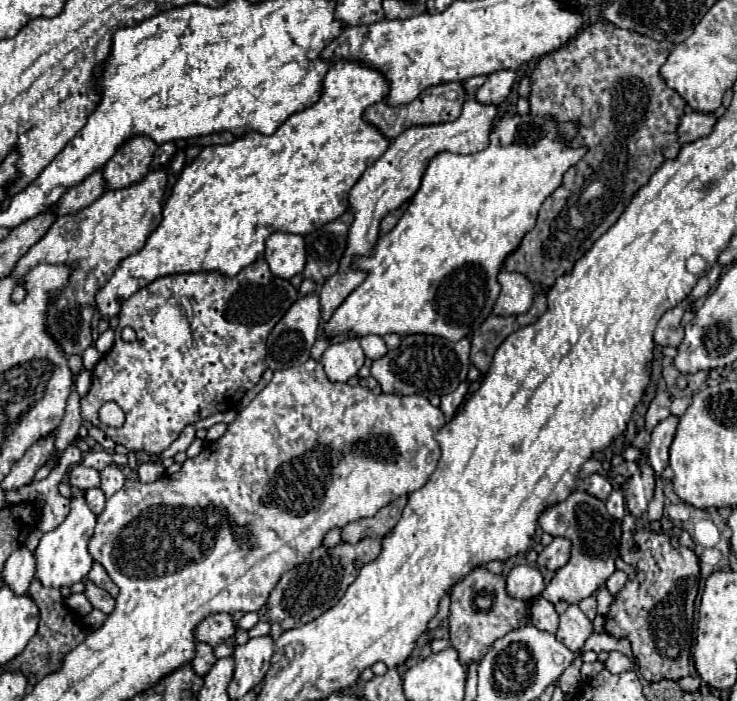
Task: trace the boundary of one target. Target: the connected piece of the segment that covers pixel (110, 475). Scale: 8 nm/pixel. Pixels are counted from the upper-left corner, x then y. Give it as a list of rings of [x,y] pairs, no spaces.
[[[109,465],[101,471],[101,491],[111,497],[113,493],[117,493],[125,483],[125,477],[121,473],[121,469],[117,465]]]

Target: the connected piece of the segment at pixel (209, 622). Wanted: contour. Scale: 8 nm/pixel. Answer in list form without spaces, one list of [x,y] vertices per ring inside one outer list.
[[[215,613],[197,625],[195,637],[197,641],[205,641],[211,647],[217,647],[219,643],[233,637],[235,631],[237,631],[237,625],[229,613]]]

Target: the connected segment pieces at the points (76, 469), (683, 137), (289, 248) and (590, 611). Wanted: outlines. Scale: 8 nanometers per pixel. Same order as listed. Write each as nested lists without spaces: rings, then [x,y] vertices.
[[[77,463],[69,471],[69,483],[75,489],[79,489],[79,491],[87,491],[91,487],[99,487],[99,471],[89,469],[89,467]]]
[[[697,111],[693,113],[687,113],[681,117],[681,123],[677,127],[677,137],[679,137],[679,143],[685,145],[685,143],[691,143],[699,137],[705,137],[707,133],[711,133],[713,125],[715,125],[715,117],[713,115],[701,115]]]
[[[275,231],[265,241],[263,253],[273,275],[281,279],[291,279],[297,273],[303,273],[305,267],[305,243],[301,235]]]
[[[595,595],[583,599],[583,601],[579,603],[579,607],[581,607],[581,611],[583,611],[591,621],[595,619],[595,615],[597,615],[597,601],[595,601]]]

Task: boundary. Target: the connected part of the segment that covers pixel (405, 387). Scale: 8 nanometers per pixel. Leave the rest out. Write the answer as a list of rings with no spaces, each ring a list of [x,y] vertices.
[[[407,335],[401,341],[401,347],[389,351],[385,357],[373,361],[371,375],[381,385],[383,393],[393,395],[449,395],[457,389],[461,381],[465,381],[469,371],[469,339],[461,339],[457,343],[447,341],[443,337],[433,335]]]

